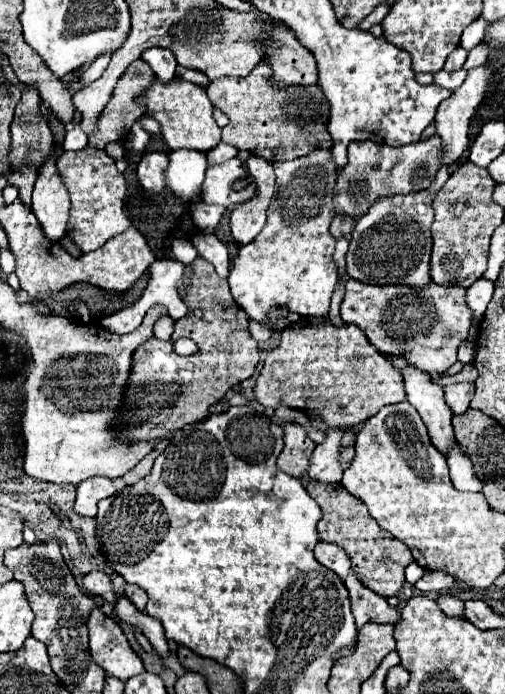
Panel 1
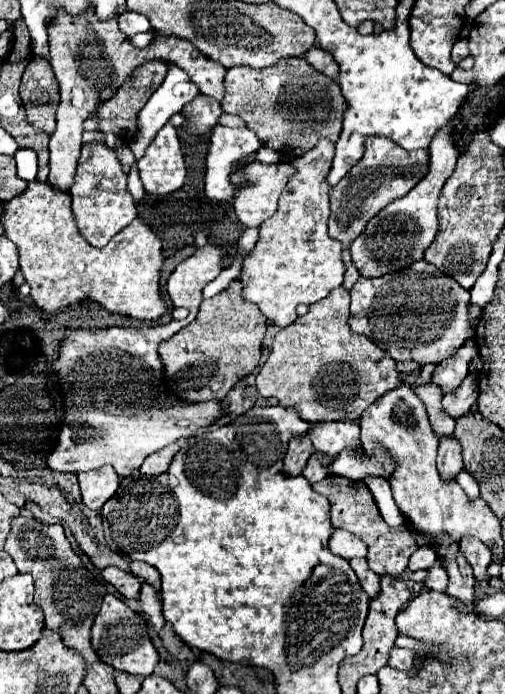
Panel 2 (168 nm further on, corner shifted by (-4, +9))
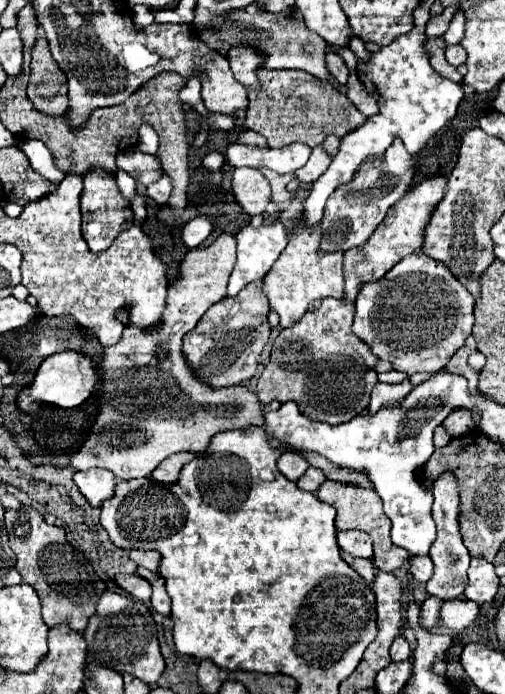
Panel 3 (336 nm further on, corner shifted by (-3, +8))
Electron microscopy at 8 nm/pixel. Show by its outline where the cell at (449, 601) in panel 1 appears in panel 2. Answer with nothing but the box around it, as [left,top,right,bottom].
[423,563,447,591]

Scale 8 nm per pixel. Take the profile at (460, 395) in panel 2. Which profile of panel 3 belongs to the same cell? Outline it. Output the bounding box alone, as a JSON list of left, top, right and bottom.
[442,408,476,438]

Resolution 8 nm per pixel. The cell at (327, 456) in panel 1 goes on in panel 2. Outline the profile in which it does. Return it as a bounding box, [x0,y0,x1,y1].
[303,453,327,485]

